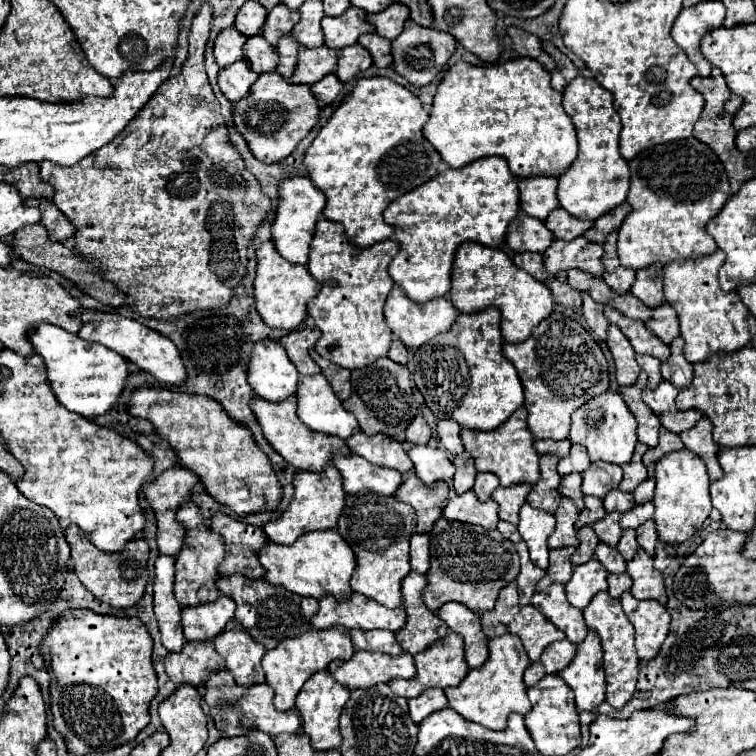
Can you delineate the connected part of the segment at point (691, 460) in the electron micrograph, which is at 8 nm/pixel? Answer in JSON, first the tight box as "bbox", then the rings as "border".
{"bbox":[655,450,711,544],"border":[[[679,450],[659,458],[655,464],[655,524],[659,532],[659,540],[667,544],[679,544],[689,540],[711,514],[711,500],[709,500],[709,476],[705,470],[703,460],[693,454],[691,450]]]}

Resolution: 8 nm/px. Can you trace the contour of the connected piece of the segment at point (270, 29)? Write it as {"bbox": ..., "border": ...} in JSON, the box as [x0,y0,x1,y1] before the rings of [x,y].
{"bbox":[263,4,301,46],"border":[[[277,4],[277,8],[269,12],[267,22],[263,26],[265,40],[275,46],[281,36],[285,36],[293,30],[293,26],[299,22],[299,18],[301,18],[301,14],[297,10],[289,10],[285,4]]]}

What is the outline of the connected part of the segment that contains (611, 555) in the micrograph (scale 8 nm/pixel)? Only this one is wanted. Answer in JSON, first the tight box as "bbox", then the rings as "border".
{"bbox":[595,544,625,574],"border":[[[599,544],[595,550],[595,558],[599,558],[601,564],[607,568],[607,572],[611,572],[611,574],[623,574],[625,572],[625,560],[617,548],[611,548],[607,544]]]}

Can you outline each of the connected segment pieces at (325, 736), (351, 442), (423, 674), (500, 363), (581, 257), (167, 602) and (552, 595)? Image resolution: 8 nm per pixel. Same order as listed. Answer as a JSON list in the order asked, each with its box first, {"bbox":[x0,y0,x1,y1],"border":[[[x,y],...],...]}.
[{"bbox":[295,670,349,750],"border":[[[319,670],[315,672],[305,686],[301,688],[301,692],[297,694],[297,702],[295,708],[301,716],[303,722],[303,732],[311,738],[311,746],[315,750],[335,750],[341,746],[341,734],[339,734],[339,716],[341,710],[345,706],[345,702],[349,700],[349,692],[347,688],[343,688],[343,684],[335,682],[335,678],[331,676],[329,670]]]},{"bbox":[345,432,413,474],"border":[[[357,432],[355,436],[347,438],[345,444],[351,448],[351,452],[363,456],[371,464],[377,466],[387,466],[393,470],[399,470],[401,474],[413,472],[413,464],[403,450],[401,442],[391,438],[391,436],[365,436],[363,432]]]},{"bbox":[389,632,469,698],"border":[[[449,632],[447,638],[435,642],[431,646],[431,650],[427,648],[427,652],[421,652],[421,654],[415,654],[415,666],[417,666],[417,674],[415,678],[411,680],[403,680],[403,678],[393,678],[389,680],[389,686],[391,690],[397,694],[397,696],[403,696],[403,698],[417,698],[419,694],[423,694],[425,690],[429,688],[447,688],[447,686],[457,686],[469,672],[469,666],[467,666],[467,660],[465,660],[465,650],[463,650],[463,638],[455,632]]]},{"bbox":[413,308,523,430],"border":[[[497,308],[461,314],[451,330],[423,344],[413,360],[413,380],[439,420],[451,418],[461,428],[471,430],[495,430],[523,406],[523,384],[515,366],[503,356],[501,314]]]},{"bbox":[543,236,603,276],"border":[[[583,236],[571,242],[553,240],[551,248],[543,254],[545,268],[551,276],[567,272],[571,268],[589,272],[593,276],[603,276],[603,248],[601,244],[589,242]]]},{"bbox":[155,556,185,652],"border":[[[159,556],[155,562],[155,616],[161,630],[161,642],[169,652],[181,652],[185,638],[181,630],[181,606],[173,596],[175,558]]]},{"bbox":[531,584,589,644],"border":[[[551,584],[545,592],[535,592],[531,598],[531,604],[539,608],[539,612],[555,624],[555,628],[563,630],[567,640],[573,644],[581,644],[589,632],[589,628],[583,622],[581,610],[571,606],[565,598],[563,584]]]}]

